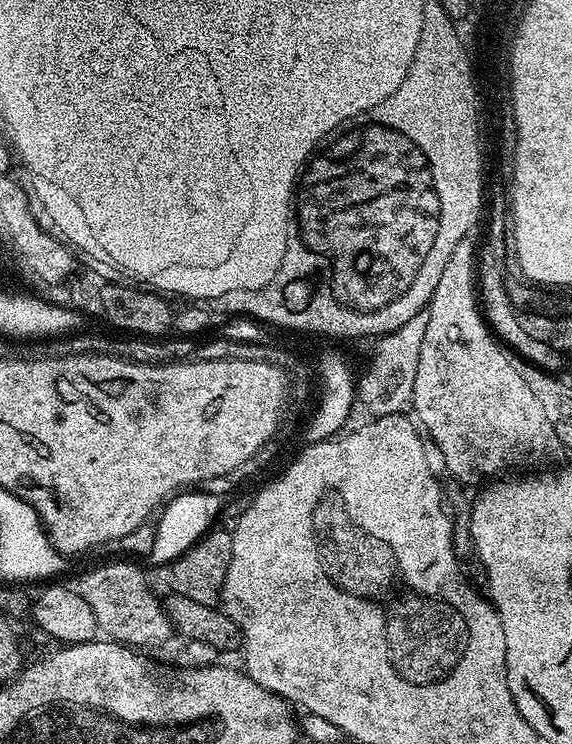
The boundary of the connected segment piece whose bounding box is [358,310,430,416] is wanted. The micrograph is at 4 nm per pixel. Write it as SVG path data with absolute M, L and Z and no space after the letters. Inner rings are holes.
M422 310L398 330L375 341L376 349L373 350L364 373L360 372L358 376L359 403L368 404L372 414L399 416L411 409L414 374L418 374L418 354L422 354L422 337L426 335L426 322L430 322L430 314L427 310Z

